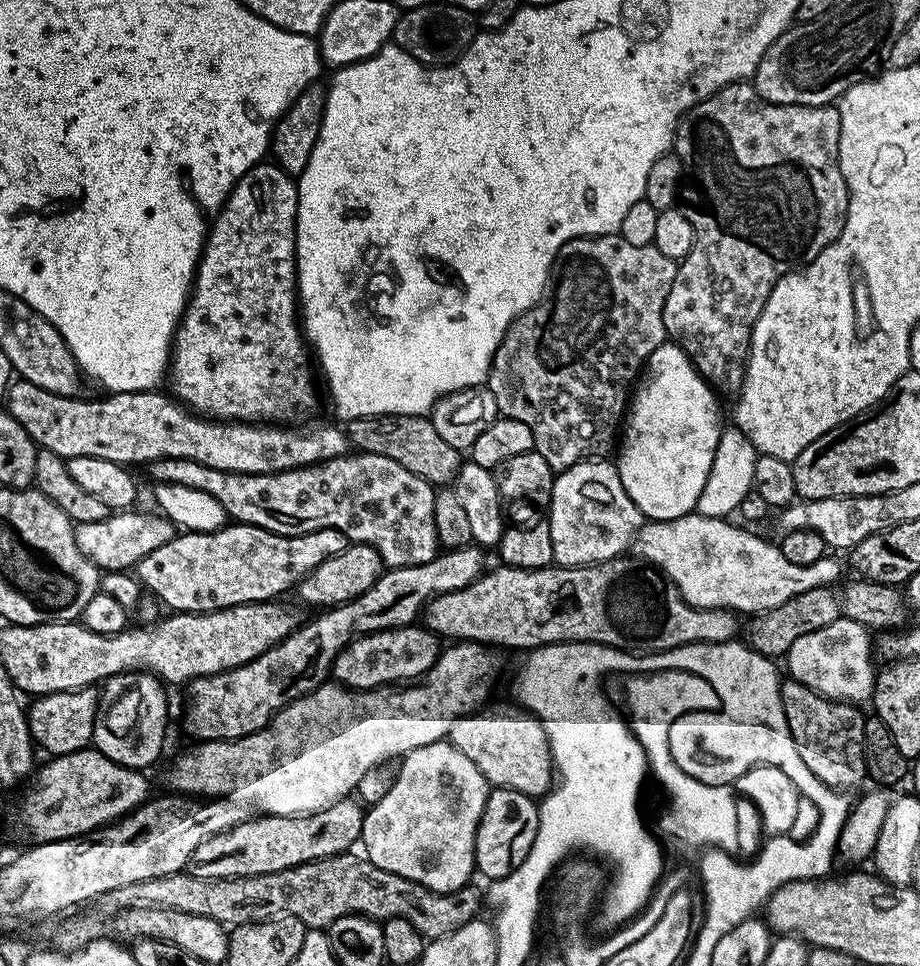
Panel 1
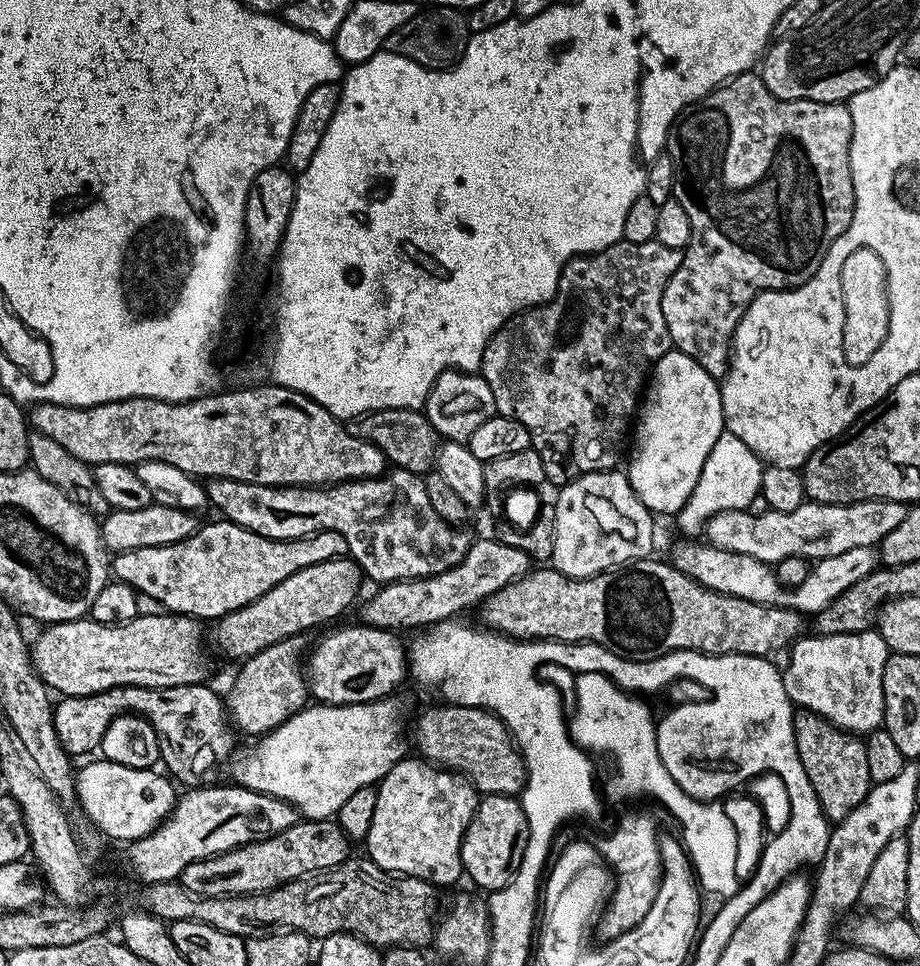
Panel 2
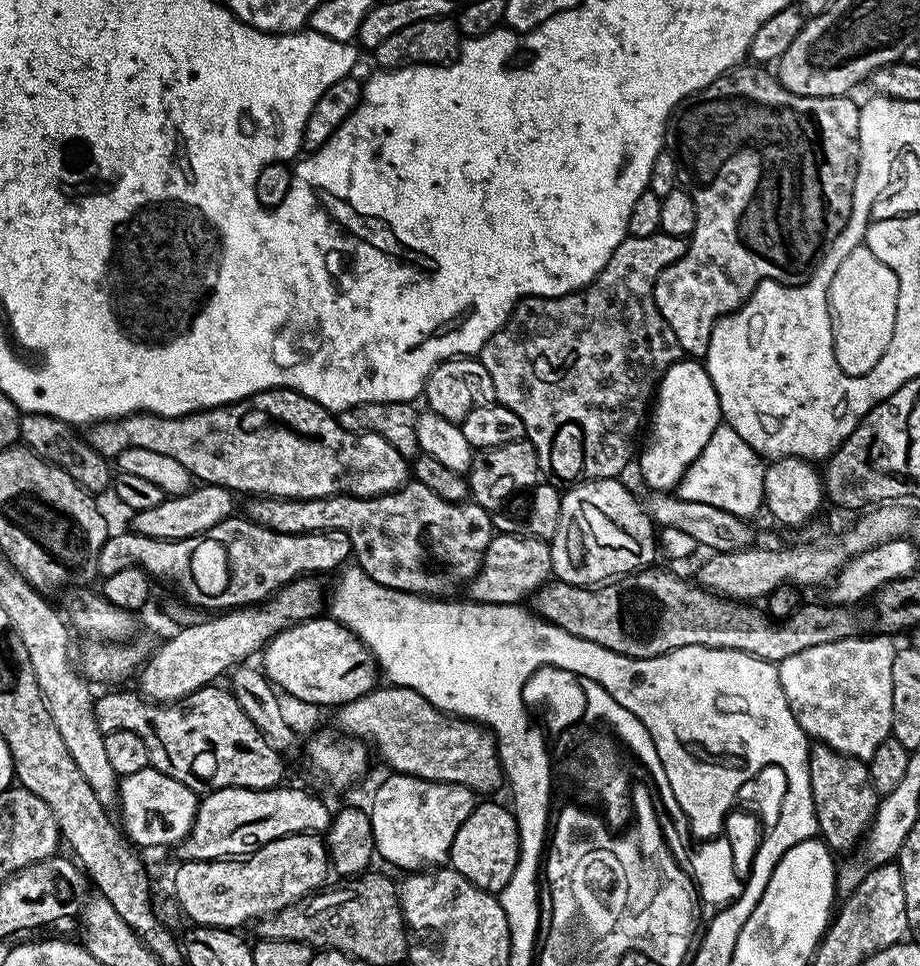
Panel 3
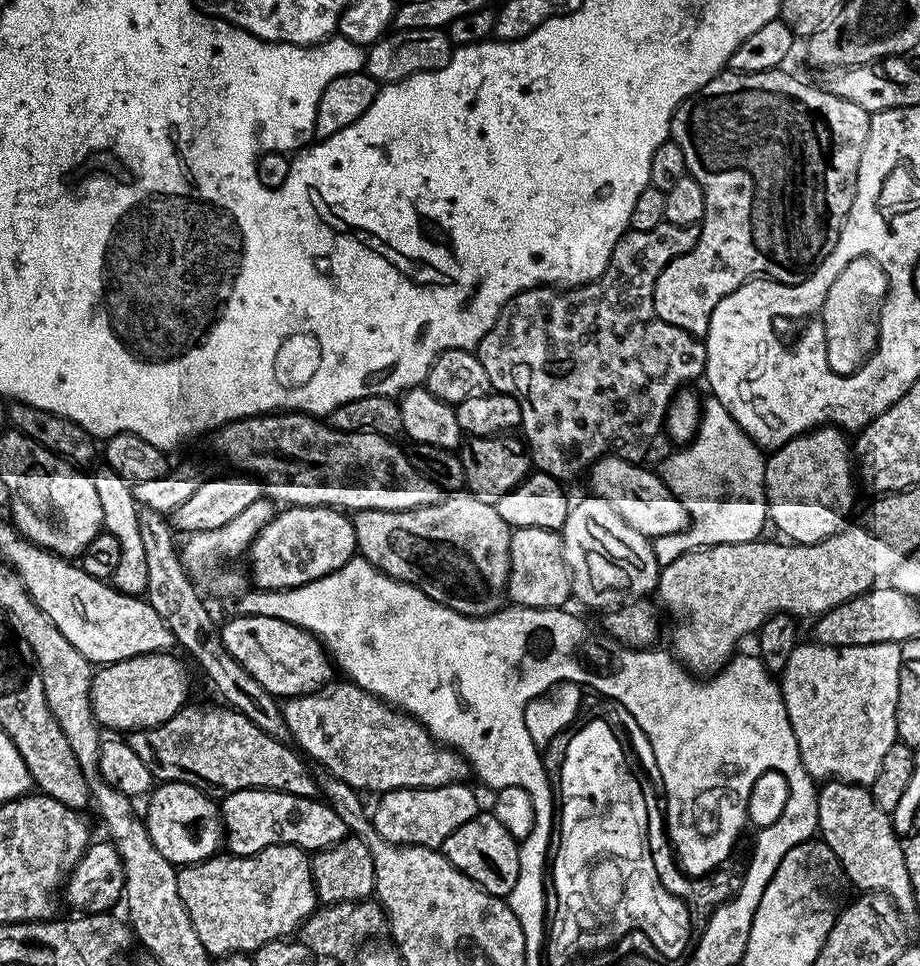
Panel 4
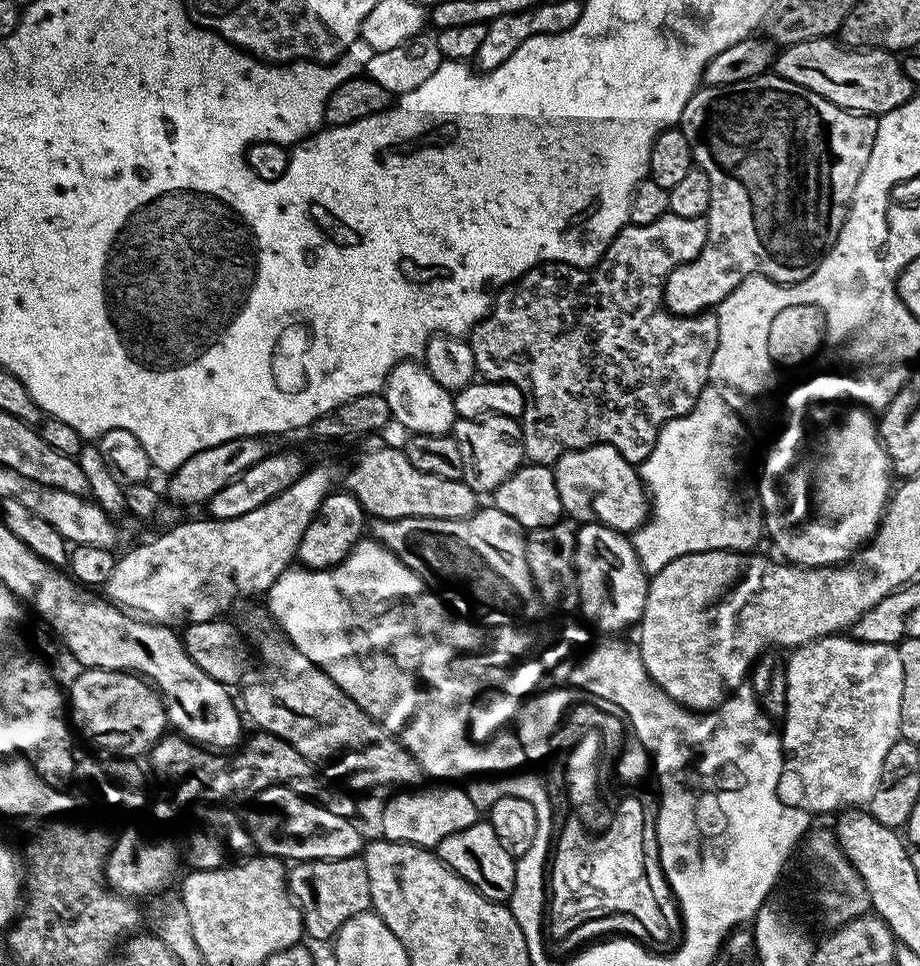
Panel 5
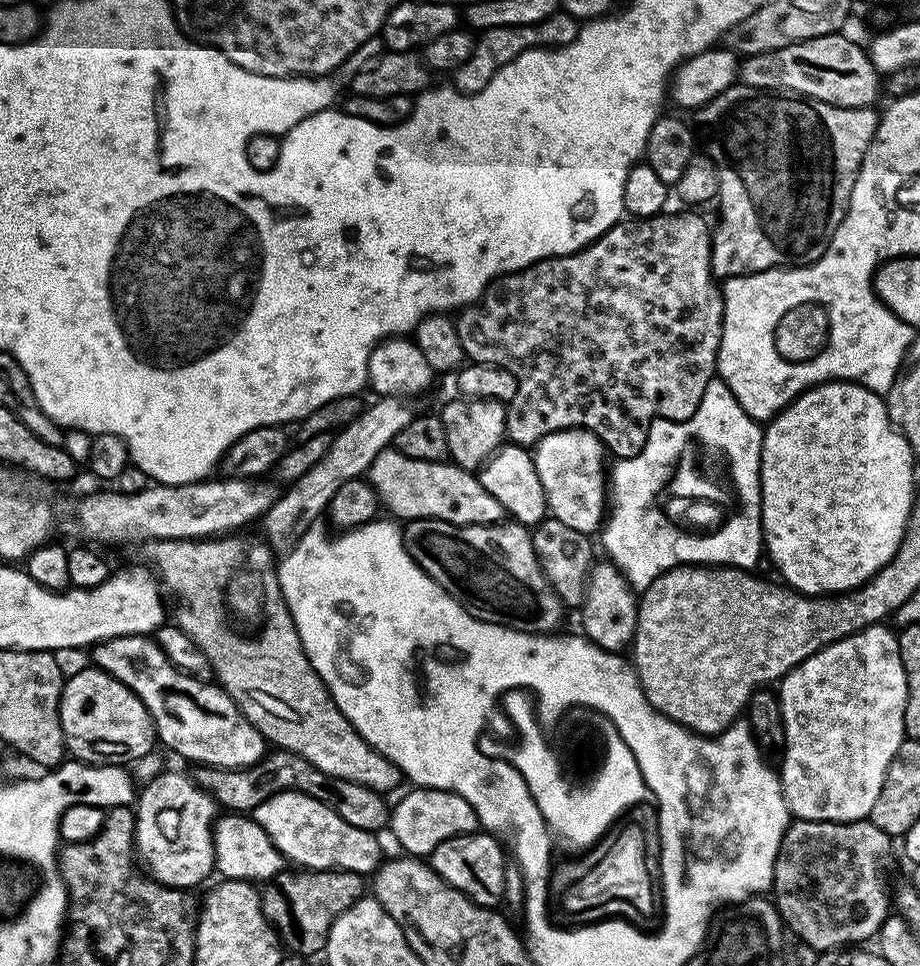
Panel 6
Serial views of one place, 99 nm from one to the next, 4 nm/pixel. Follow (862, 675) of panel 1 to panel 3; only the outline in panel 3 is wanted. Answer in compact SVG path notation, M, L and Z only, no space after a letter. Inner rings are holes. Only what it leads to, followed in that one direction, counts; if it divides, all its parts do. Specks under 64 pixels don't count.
M861 634L851 636L845 640L838 642L826 642L826 646L810 646L810 650L798 650L798 654L790 654L790 658L779 661L780 681L782 682L782 694L786 694L786 702L790 702L790 710L794 714L794 718L798 722L798 726L802 726L802 730L817 744L825 744L827 748L833 748L834 751L840 753L841 756L853 756L855 760L867 762L874 754L874 750L878 750L878 746L882 746L882 742L889 739L892 734L892 707L894 706L894 682L892 681L892 667L894 666L894 658L898 651L897 645L894 646L887 640L889 637L872 636L867 640L867 635Z

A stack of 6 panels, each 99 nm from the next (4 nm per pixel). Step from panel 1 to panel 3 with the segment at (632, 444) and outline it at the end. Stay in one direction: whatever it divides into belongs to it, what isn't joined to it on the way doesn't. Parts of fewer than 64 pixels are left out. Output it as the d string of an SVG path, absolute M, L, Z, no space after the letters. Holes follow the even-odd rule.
M681 358L674 366L670 366L670 370L666 370L666 374L660 379L660 387L656 390L654 407L650 412L650 428L651 424L652 441L649 442L648 449L644 453L641 451L638 456L640 476L652 487L653 493L671 493L679 485L686 469L696 461L698 454L702 454L714 430L722 424L720 399L714 390L714 382L710 382L708 369L703 363L692 358Z

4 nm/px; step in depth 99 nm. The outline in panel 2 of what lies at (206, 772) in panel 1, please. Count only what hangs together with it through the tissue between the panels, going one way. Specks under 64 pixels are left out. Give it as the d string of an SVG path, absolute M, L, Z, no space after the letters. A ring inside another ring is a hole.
M385 698L382 700L371 700L365 704L321 704L313 703L306 706L301 712L295 712L286 722L282 722L272 732L266 732L263 736L255 741L253 748L248 748L245 752L237 751L230 761L230 769L232 768L233 785L249 788L255 792L261 792L267 796L273 796L279 800L285 800L288 804L292 804L297 813L301 817L310 820L327 821L329 818L335 817L336 811L342 806L342 802L346 802L346 798L350 798L350 794L354 794L354 790L362 790L379 785L384 776L393 768L399 760L405 759L404 752L404 724L400 719L404 716L404 704L397 698Z

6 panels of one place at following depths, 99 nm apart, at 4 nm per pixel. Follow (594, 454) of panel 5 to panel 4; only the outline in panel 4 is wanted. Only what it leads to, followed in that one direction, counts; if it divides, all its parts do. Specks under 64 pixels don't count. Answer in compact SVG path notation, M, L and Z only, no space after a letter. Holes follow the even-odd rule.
M611 454L601 456L592 465L586 479L591 495L601 496L638 530L638 534L649 538L669 536L685 531L690 524L690 513L685 504L672 492L664 482L663 475L651 472L648 468L640 468L639 463L623 460L621 456Z

